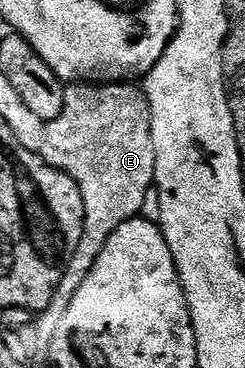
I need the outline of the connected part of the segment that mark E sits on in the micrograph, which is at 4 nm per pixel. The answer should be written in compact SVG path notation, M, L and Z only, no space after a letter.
M76 82L67 89L68 98L64 103L64 113L57 120L47 121L48 147L46 159L55 168L73 176L80 187L84 199L84 236L75 245L66 265L64 280L56 289L52 308L67 309L72 295L78 290L88 272L99 258L104 243L118 226L127 220L137 219L148 200L148 191L153 191L156 182L156 146L154 135L154 113L147 95L135 83L123 84L86 84Z

